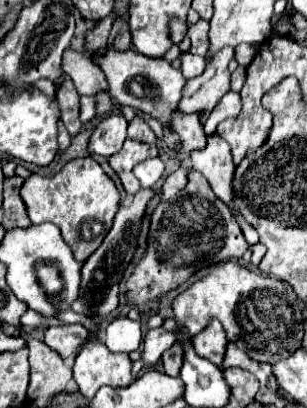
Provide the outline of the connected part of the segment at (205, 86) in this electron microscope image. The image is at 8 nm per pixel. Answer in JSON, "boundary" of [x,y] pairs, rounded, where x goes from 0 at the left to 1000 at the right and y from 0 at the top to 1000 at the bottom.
{"boundary":[[[730,115],[697,135],[684,159],[658,184],[638,194],[606,199],[593,218],[593,243],[580,252],[580,272],[593,277],[664,277],[664,297],[697,267],[697,257],[717,248],[730,228],[749,223],[749,174],[743,154],[762,140],[756,115]]]}

